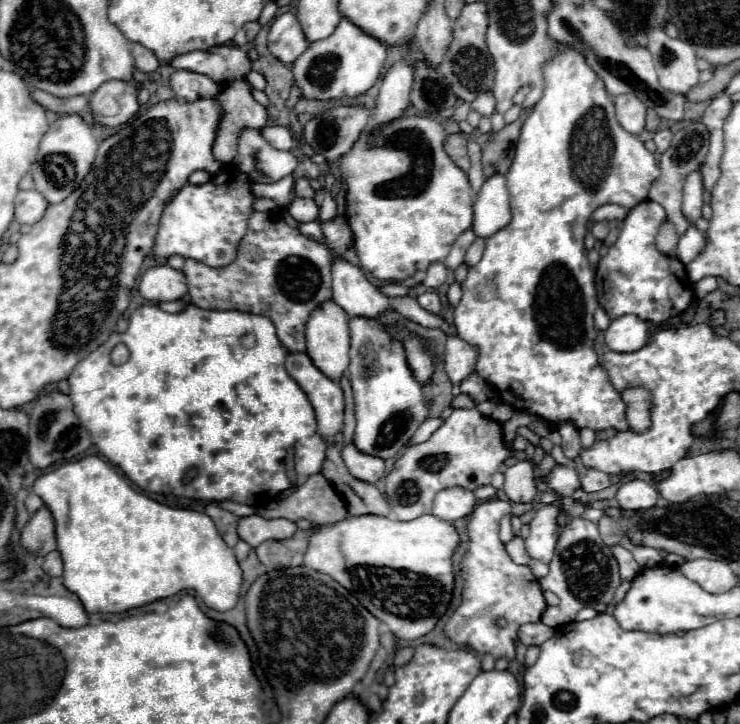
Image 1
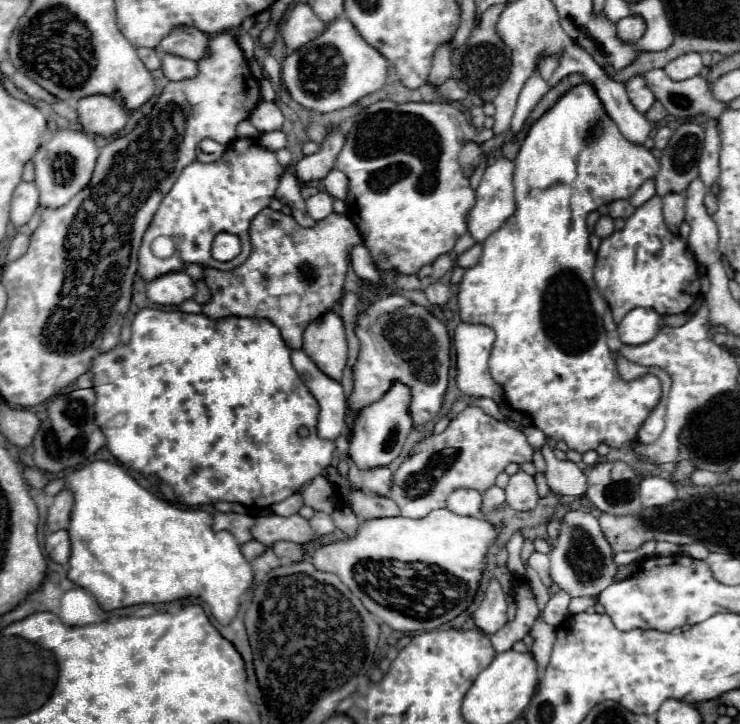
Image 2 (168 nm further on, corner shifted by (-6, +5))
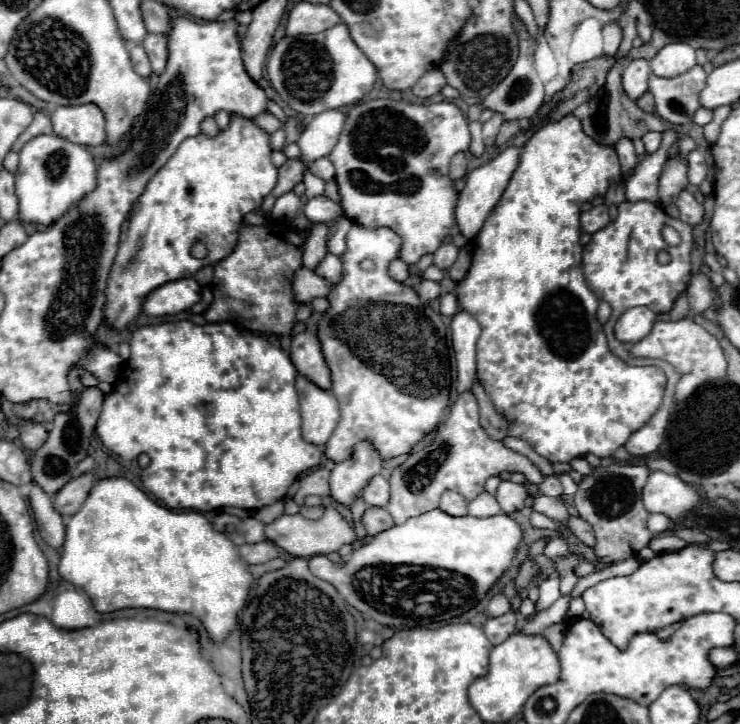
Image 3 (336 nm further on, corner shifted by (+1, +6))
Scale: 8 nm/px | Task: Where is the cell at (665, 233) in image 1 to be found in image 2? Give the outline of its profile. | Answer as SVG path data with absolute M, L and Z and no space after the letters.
M684 193L676 195L664 195L662 197L662 209L664 209L664 221L672 233L678 233L680 223L684 221Z

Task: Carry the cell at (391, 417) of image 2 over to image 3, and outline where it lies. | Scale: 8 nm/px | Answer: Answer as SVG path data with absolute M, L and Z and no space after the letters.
M369 440L357 442L353 446L351 458L337 462L331 470L331 498L349 506L353 498L363 490L365 482L369 482L369 478L373 478L373 474L379 474L381 470L383 458L375 450L375 446Z

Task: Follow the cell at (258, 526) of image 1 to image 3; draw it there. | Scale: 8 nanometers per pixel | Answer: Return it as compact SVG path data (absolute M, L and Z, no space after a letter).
M327 504L323 518L319 520L307 520L301 514L283 514L271 524L265 524L265 536L285 552L301 558L311 558L317 554L331 554L337 552L343 544L351 544L355 538L353 528L345 522L345 518L333 508L333 504Z

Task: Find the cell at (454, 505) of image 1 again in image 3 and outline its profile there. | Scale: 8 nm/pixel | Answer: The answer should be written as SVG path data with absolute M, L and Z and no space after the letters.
M445 492L441 496L439 508L451 516L465 516L467 514L467 500L459 492Z

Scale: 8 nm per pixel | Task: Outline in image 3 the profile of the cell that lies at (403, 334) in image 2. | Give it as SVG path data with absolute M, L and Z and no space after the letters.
M353 224L347 232L347 250L341 256L343 278L331 288L331 306L319 320L317 336L321 338L323 354L331 370L331 392L339 400L341 410L341 420L325 444L325 456L335 462L349 458L359 440L371 440L385 460L411 452L411 448L441 422L449 402L451 374L445 324L429 304L419 300L413 288L387 276L387 266L399 256L399 248L401 238L397 238L393 230L365 230L365 226Z

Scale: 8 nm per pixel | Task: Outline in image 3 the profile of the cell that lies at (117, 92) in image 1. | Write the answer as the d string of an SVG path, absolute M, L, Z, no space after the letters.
M79 104L79 106L57 106L51 112L53 130L61 138L69 138L69 142L99 146L107 140L105 116L95 104Z

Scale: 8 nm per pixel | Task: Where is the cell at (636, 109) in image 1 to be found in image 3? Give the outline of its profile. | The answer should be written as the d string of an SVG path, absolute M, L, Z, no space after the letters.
M631 60L623 70L623 90L631 100L637 100L647 92L647 78L651 74L649 62L645 60Z

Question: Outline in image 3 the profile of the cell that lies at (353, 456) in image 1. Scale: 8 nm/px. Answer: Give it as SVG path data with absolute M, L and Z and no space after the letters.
M377 474L369 480L369 484L363 488L361 492L363 500L369 506L385 506L389 502L389 482L385 476Z

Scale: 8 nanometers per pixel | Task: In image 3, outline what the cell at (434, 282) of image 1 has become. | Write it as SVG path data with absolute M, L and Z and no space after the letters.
M451 242L441 244L441 246L433 252L433 266L441 268L441 270L451 268L451 264L457 260L457 252L459 252L459 248L455 248Z

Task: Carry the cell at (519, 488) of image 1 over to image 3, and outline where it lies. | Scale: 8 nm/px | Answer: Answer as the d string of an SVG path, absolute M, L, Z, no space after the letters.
M503 480L497 488L497 494L495 494L501 510L505 514L511 514L511 512L517 512L525 506L525 498L527 498L527 488L523 484L515 484L511 480Z

